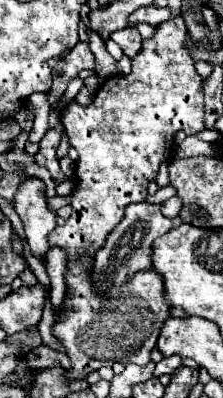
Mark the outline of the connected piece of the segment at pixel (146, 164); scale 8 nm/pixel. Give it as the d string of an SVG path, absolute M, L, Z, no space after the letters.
M181 16L163 22L163 26L157 26L153 38L143 40L143 50L133 58L133 70L129 76L107 78L101 90L97 92L97 98L93 98L91 104L81 106L75 100L71 100L61 114L61 122L67 130L69 144L79 152L79 160L75 164L77 188L73 190L73 198L71 198L73 214L63 226L55 228L47 236L51 248L59 246L67 252L67 270L65 270L67 306L63 318L53 324L53 336L63 344L65 354L71 358L71 368L65 370L67 380L85 380L89 372L99 370L101 366L111 366L115 362L121 364L133 362L139 366L149 364L151 350L157 344L159 332L165 320L171 316L171 306L163 298L165 296L163 278L153 268L141 270L139 274L135 274L135 278L121 284L117 288L115 300L99 300L99 294L95 294L89 278L93 272L95 252L103 248L107 236L121 222L125 208L129 204L143 202L147 198L149 182L157 178L159 166L173 156L175 134L179 130L187 134L197 134L205 128L203 86L195 70L195 62L191 60L185 48L185 36L187 36L187 26Z

